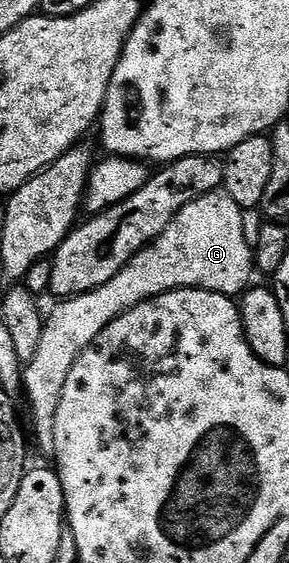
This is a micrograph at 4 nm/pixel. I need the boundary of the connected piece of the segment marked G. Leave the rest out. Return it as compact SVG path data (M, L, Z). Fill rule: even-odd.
M224 189L215 190L209 195L201 195L201 199L194 200L193 203L182 208L153 245L148 245L139 252L109 283L103 284L93 292L58 302L56 304L58 306L46 316L37 354L24 366L23 384L26 396L31 397L31 415L37 443L47 457L55 452L55 415L57 405L60 403L60 393L65 387L69 371L84 350L114 318L149 298L170 293L175 289L211 290L235 299L252 284L251 273L254 274L255 271L254 250L243 225L243 212L240 205L235 203L233 197L229 196Z

